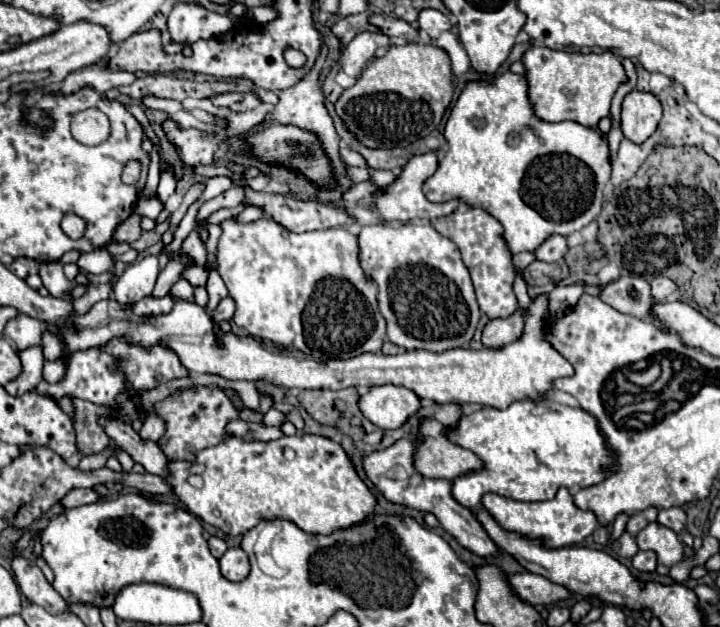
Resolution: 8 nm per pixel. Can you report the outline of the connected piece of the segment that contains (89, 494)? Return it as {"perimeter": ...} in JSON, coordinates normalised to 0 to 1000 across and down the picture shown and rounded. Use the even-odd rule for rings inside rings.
{"perimeter":[[[103,780],[100,786],[94,786],[94,793],[89,793],[89,799],[83,799],[92,812],[100,809],[111,809],[111,805],[125,805],[136,799],[136,786],[131,780]]]}

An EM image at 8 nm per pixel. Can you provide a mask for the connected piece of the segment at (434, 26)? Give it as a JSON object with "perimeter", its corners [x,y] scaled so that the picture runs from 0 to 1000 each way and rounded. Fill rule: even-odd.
{"perimeter":[[[589,14],[581,27],[581,37],[583,37],[583,46],[592,49],[597,56],[597,62],[603,62],[603,65],[611,59],[611,53],[628,46],[628,30],[606,14]]]}

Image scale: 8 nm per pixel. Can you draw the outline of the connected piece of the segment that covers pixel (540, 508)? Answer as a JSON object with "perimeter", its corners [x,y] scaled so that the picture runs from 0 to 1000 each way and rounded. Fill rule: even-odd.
{"perimeter":[[[778,780],[767,799],[747,799],[747,802],[728,802],[689,786],[675,786],[669,793],[669,805],[703,847],[717,847],[731,856],[753,856],[761,872],[806,869],[817,853],[822,853],[822,847],[831,837],[828,821],[822,815],[800,812],[794,799],[794,786],[789,780]]]}

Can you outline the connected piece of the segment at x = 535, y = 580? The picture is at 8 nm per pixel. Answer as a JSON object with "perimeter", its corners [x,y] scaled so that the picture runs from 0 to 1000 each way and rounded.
{"perimeter":[[[711,914],[703,920],[703,927],[706,927],[708,939],[714,943],[714,949],[719,949],[725,959],[731,959],[736,965],[764,965],[764,962],[792,952],[789,939],[761,927],[753,917]]]}

